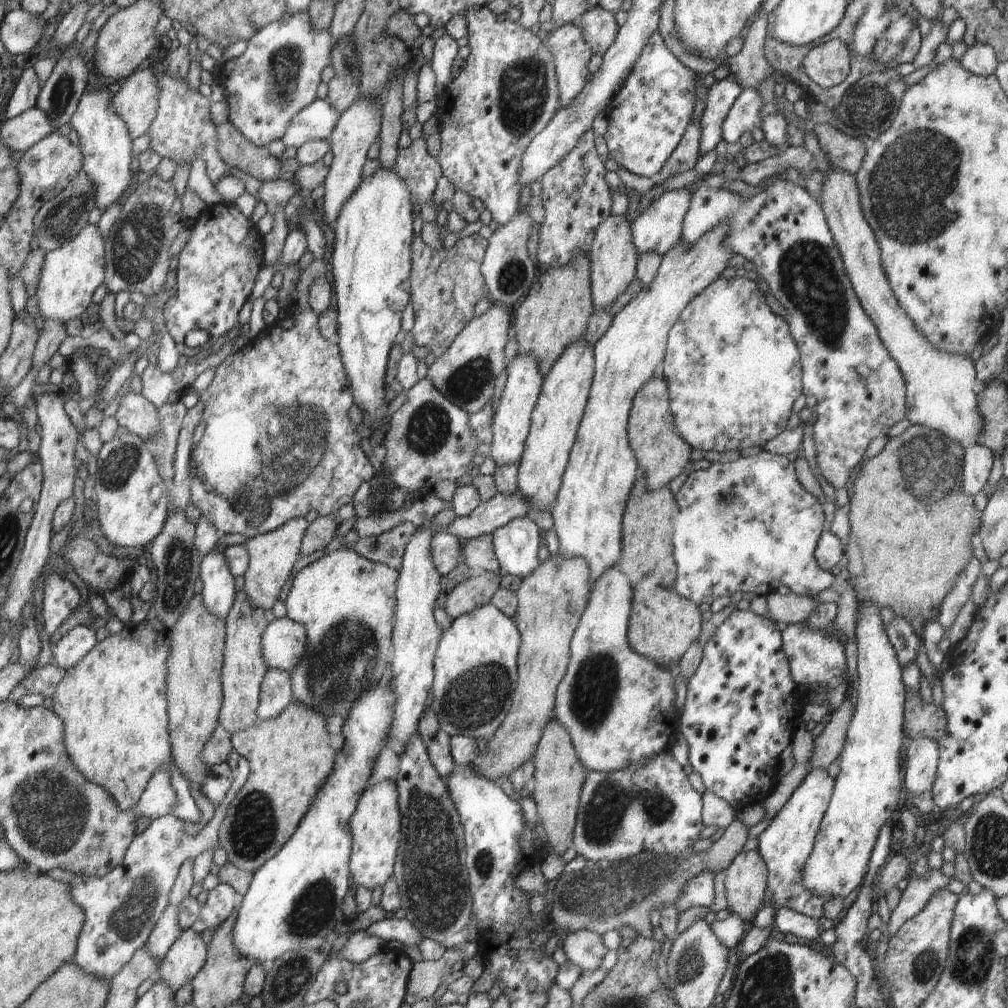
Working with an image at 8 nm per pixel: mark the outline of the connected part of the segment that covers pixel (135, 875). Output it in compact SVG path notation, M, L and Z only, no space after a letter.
M241 757L230 790L216 806L212 820L197 835L190 836L184 832L184 822L169 813L152 821L142 834L135 836L124 861L109 874L102 877L76 875L64 869L45 872L70 884L72 901L84 912L85 924L73 960L85 974L111 980L147 944L154 926L169 904L169 895L182 864L187 859L196 859L204 852L219 848L220 824L228 812L228 806L246 784L249 775L250 763Z

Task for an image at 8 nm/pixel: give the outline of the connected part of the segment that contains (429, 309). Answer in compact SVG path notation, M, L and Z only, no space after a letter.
M479 234L459 239L457 244L450 249L442 248L438 251L431 250L420 237L413 236L411 245L411 300L414 304L416 323L410 334L415 344L427 347L430 353L438 358L452 345L457 335L470 323L474 316L474 307L485 296L488 296L485 281L481 272L483 259L488 247L488 242Z

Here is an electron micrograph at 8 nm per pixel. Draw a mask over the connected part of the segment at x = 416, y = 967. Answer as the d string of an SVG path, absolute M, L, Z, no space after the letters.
M446 950L438 961L413 962L407 983L407 1001L430 999L451 975L453 963L463 961L459 951Z

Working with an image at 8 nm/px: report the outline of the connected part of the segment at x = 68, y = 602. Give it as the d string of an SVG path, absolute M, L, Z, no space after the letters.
M53 573L44 582L44 627L46 632L53 635L65 621L70 618L74 610L83 606L85 596L80 596L77 588L62 576Z

